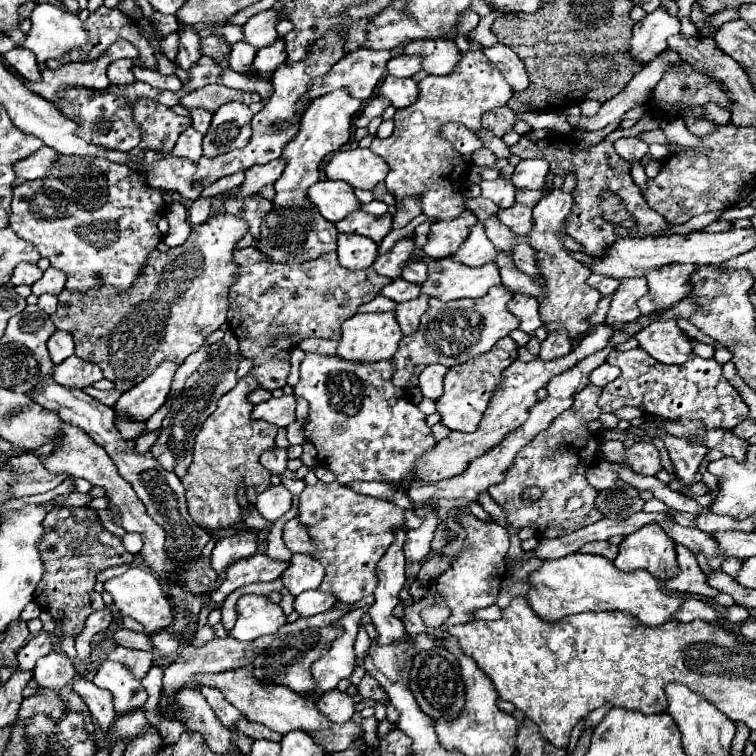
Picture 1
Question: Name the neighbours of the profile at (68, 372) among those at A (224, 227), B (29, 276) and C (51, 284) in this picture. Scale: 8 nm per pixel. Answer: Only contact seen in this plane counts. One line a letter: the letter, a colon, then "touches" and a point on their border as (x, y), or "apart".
A: touches (91, 361)
B: apart
C: apart

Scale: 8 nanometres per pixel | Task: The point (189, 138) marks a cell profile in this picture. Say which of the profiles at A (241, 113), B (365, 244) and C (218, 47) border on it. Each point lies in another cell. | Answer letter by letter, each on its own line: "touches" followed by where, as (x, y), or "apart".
A: touches (201, 145)
B: apart
C: apart

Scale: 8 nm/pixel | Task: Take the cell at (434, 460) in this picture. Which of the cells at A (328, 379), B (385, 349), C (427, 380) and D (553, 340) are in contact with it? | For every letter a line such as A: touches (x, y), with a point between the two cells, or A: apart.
A: touches (420, 458)
B: apart
C: apart
D: touches (556, 357)

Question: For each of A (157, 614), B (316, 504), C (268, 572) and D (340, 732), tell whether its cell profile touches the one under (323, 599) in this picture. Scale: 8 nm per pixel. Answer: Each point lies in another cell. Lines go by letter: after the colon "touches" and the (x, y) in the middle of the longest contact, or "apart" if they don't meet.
A: apart
B: touches (328, 593)
C: apart
D: apart

